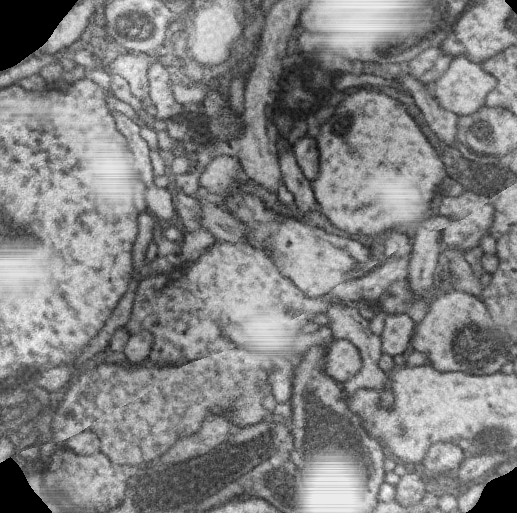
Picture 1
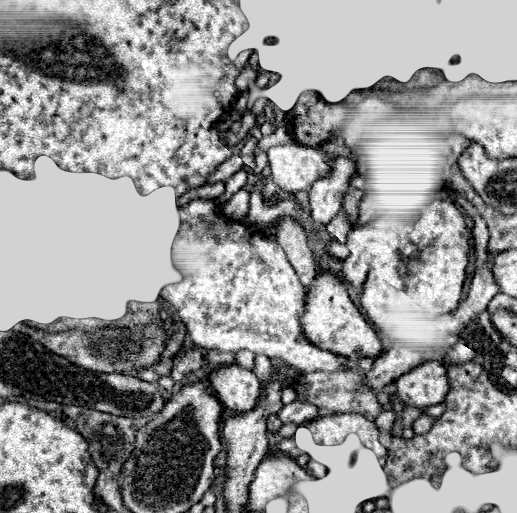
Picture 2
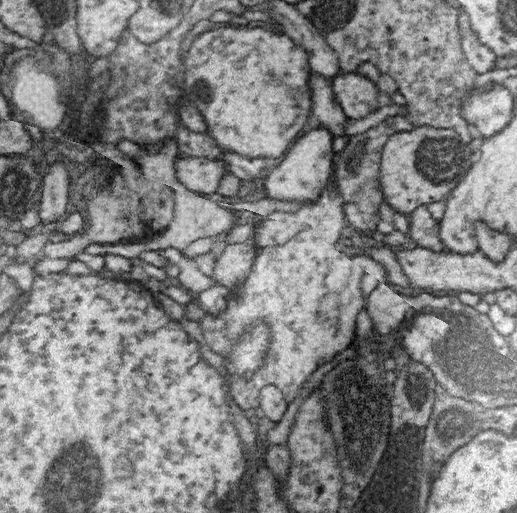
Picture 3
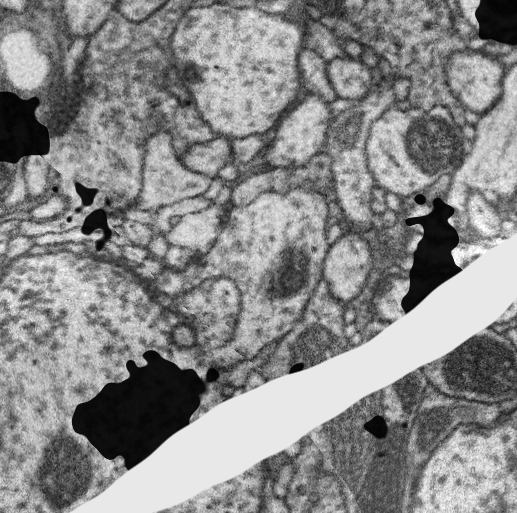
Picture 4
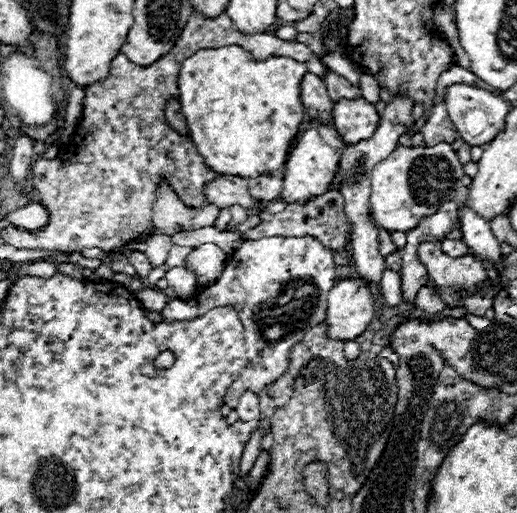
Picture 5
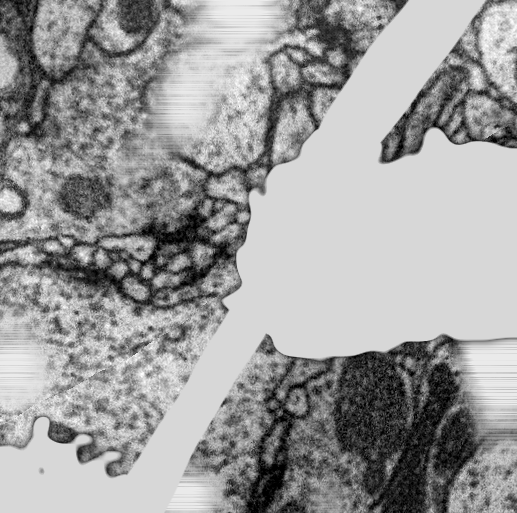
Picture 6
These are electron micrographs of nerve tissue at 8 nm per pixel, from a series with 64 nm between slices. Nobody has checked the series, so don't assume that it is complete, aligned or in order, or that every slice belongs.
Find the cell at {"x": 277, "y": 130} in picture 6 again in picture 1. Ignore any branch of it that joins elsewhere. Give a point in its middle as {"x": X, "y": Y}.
{"x": 317, "y": 265}

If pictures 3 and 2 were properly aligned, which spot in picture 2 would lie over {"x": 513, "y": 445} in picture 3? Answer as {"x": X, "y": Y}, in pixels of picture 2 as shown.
{"x": 80, "y": 496}

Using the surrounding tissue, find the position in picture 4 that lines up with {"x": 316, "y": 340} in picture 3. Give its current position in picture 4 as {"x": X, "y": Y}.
{"x": 281, "y": 306}

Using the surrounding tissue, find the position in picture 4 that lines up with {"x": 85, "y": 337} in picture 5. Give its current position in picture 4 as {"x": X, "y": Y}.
{"x": 89, "y": 309}

